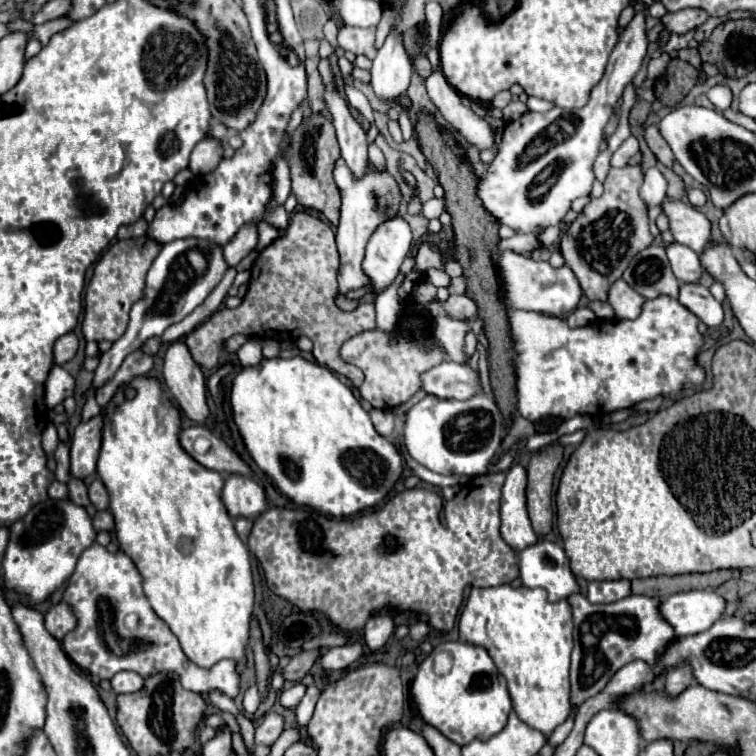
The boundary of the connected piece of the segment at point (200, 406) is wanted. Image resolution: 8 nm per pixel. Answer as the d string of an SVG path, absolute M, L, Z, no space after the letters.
M184 341L168 345L162 373L166 373L164 381L184 415L198 423L208 423L210 409L206 405L206 381Z

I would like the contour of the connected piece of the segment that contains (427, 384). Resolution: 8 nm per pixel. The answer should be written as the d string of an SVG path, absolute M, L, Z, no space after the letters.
M444 361L422 375L424 391L440 399L472 399L484 393L480 371L468 363Z

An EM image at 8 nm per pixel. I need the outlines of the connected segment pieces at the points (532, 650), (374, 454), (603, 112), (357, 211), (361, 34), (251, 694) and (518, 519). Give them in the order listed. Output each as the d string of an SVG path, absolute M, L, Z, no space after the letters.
M512 585L486 587L486 589L474 587L466 601L466 607L460 613L458 629L460 629L460 641L480 645L488 651L498 671L504 675L514 711L524 723L528 723L538 731L544 731L544 735L548 737L556 725L566 721L566 717L570 715L568 667L572 651L572 611L566 601L550 603L546 591L530 587L512 587Z
M304 357L262 359L256 367L244 367L236 373L230 407L254 463L298 505L310 505L330 517L350 517L382 501L400 479L404 465L400 451L376 433L358 399L328 367L306 361Z
M638 11L624 27L610 55L606 73L592 89L590 101L580 109L554 107L546 113L524 113L504 127L500 151L490 163L488 175L480 179L478 195L484 207L508 227L520 233L534 233L538 227L558 225L570 211L570 203L590 195L594 181L594 159L600 153L604 125L608 123L624 87L638 73L646 57L646 13Z
M342 157L336 159L336 163L334 163L334 181L336 181L336 187L338 187L340 197L342 197L340 223L336 227L336 245L340 251L340 259L342 259L342 265L338 271L338 285L340 285L340 293L344 295L350 289L368 287L368 279L364 279L364 275L362 275L362 259L364 259L368 239L380 223L394 219L398 215L402 193L400 193L400 187L388 169L380 171L372 163L368 163L366 173L358 179L346 167Z
M342 25L338 31L338 47L344 51L352 51L354 55L364 55L368 59L376 57L376 27L348 27Z
M250 687L250 689L244 693L244 713L246 713L248 717L252 717L254 711L258 709L258 705L260 705L258 691L256 691L256 687Z
M514 465L506 475L500 501L500 535L514 549L522 551L538 541L532 525L528 523L528 511L524 507L524 467Z

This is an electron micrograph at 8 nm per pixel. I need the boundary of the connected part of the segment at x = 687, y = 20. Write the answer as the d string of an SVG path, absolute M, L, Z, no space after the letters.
M682 9L674 13L666 13L662 17L662 23L672 33L686 33L690 29L700 27L708 19L708 13L704 9Z

